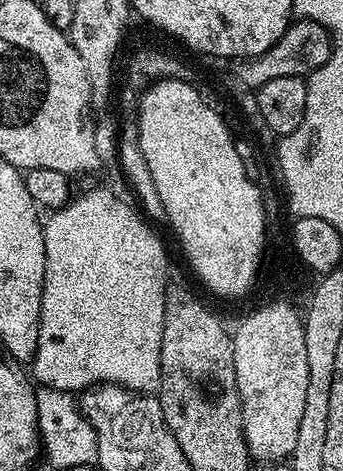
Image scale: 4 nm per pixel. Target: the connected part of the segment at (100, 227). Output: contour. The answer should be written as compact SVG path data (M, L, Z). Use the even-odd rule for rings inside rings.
M90 191L87 195L73 198L65 207L57 208L49 220L45 220L42 236L46 268L44 269L44 289L42 290L42 308L40 309L40 341L32 360L32 379L35 384L50 386L52 389L81 393L87 387L97 387L99 383L111 383L129 391L139 393L157 392L162 376L160 369L160 345L164 333L164 305L166 304L166 251L158 240L158 235L125 203L117 199L110 191Z

